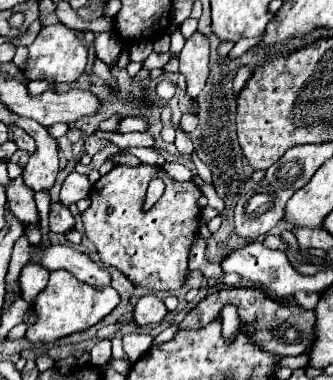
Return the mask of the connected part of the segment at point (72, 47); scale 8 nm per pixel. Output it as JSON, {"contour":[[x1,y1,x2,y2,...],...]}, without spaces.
{"contour":[[57,23,51,27,43,27,37,35,35,43,29,45,29,61,23,69,27,79,45,79,56,83,71,83,76,81,85,70,87,49,79,41,79,37,65,25]]}

